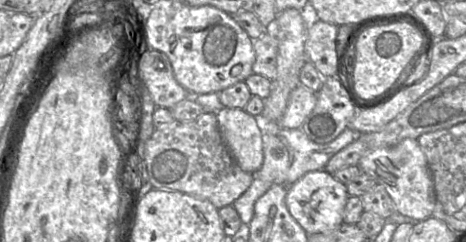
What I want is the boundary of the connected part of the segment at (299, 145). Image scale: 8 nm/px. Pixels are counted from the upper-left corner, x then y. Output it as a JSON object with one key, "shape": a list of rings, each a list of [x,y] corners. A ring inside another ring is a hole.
{"shape":[[[263,122],[264,159],[262,166],[253,173],[253,181],[249,188],[233,203],[233,207],[238,212],[241,222],[249,225],[253,218],[255,202],[272,185],[290,186],[307,172],[325,169],[331,157],[357,140],[361,134],[347,127],[333,141],[319,144],[309,139],[301,128],[282,128],[279,122]]]}

